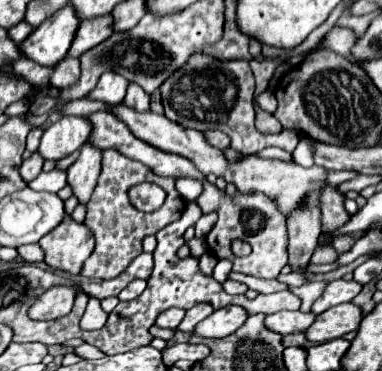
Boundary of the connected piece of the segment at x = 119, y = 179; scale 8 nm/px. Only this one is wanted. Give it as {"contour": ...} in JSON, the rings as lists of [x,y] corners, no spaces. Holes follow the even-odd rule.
{"contour":[[[112,148],[102,150],[102,172],[100,172],[98,184],[92,192],[92,198],[86,204],[86,218],[84,218],[84,224],[94,234],[96,248],[94,248],[92,256],[86,260],[86,264],[82,268],[82,276],[98,278],[98,280],[116,278],[120,272],[124,272],[124,268],[128,268],[128,264],[138,254],[142,254],[142,240],[146,236],[156,234],[158,230],[162,230],[164,226],[168,226],[170,222],[174,222],[182,216],[186,204],[184,204],[182,196],[176,192],[174,182],[176,182],[174,176],[156,176],[146,164],[140,164],[138,160],[130,160],[124,154],[120,154],[118,150],[112,150]],[[140,182],[158,184],[166,192],[164,204],[150,214],[136,210],[128,198],[128,190]]]}

